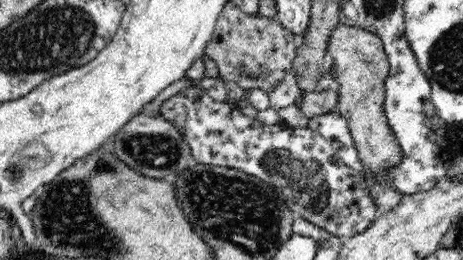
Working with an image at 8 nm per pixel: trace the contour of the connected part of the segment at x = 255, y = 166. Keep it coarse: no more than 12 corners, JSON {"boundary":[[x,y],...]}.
{"boundary":[[198,86],[159,114],[196,163],[263,180],[332,236],[379,215],[309,127],[264,124]]}

